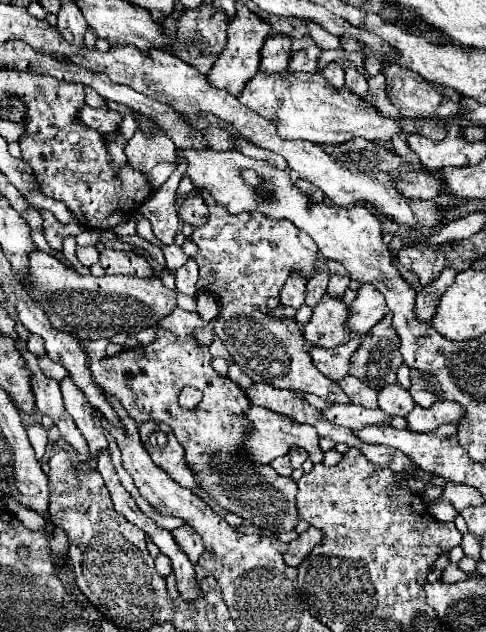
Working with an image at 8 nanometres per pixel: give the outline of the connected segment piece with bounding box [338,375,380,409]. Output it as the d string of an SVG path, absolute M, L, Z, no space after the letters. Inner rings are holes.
M346 375L342 381L338 381L338 385L350 397L352 403L364 405L368 409L376 409L376 399L378 399L378 393L380 393L378 389L368 387L364 381L360 381L360 379L352 377L352 375Z

